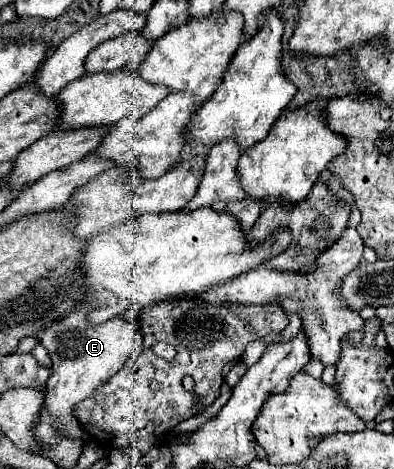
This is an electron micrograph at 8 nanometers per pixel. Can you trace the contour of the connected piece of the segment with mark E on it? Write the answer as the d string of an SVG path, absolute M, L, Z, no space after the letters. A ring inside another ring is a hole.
M87 310L71 312L67 318L45 328L41 344L47 348L53 360L53 374L47 380L45 406L41 410L41 424L37 426L37 436L53 446L61 436L81 438L87 442L87 432L75 416L75 406L83 398L91 396L97 386L119 372L127 358L139 356L143 352L143 332L139 322L123 322L123 318L107 320L99 326L87 326Z

